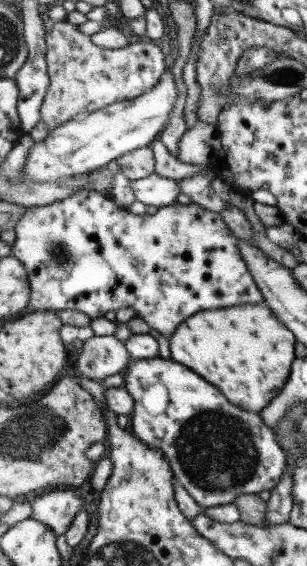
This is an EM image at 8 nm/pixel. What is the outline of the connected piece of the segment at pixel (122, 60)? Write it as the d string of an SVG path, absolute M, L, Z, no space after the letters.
M66 19L53 25L46 42L50 88L42 105L42 121L49 131L83 114L142 96L160 83L169 69L166 49L156 42L143 39L123 49L107 49L95 45Z

